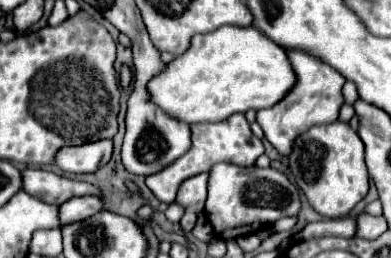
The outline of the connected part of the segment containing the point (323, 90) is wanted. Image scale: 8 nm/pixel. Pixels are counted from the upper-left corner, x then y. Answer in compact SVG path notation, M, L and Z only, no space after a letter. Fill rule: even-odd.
M287 50L287 58L297 78L295 86L275 106L267 110L257 110L257 122L263 128L265 138L277 148L279 154L285 154L285 156L291 152L293 140L309 126L329 124L337 120L339 108L343 104L341 88L345 84L345 78L339 72L335 72L335 68L327 66L327 62L317 60L313 54L307 54L305 50Z

